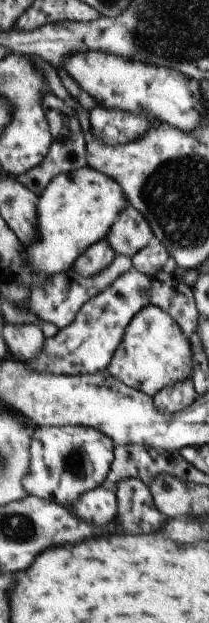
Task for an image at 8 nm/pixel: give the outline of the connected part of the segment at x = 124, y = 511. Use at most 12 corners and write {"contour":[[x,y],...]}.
{"contour":[[138,478],[117,482],[112,524],[151,534],[166,517]]}

